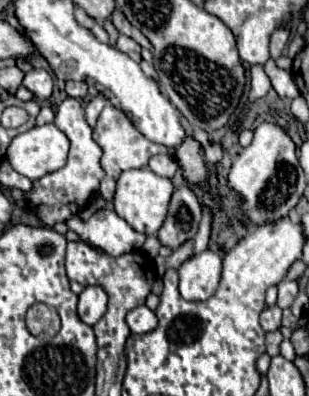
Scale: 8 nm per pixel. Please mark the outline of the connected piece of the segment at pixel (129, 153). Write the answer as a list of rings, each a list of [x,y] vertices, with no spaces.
[[[96,95],[88,105],[86,105],[86,121],[92,127],[92,137],[94,141],[102,147],[104,155],[102,155],[102,167],[106,171],[106,177],[102,179],[100,185],[100,195],[112,203],[114,197],[114,189],[116,189],[116,181],[120,177],[120,173],[124,169],[140,169],[148,163],[148,159],[156,153],[168,153],[166,147],[160,147],[152,141],[148,141],[144,135],[140,135],[134,125],[128,121],[128,117],[124,113],[120,113],[118,109],[114,109],[102,95]]]

